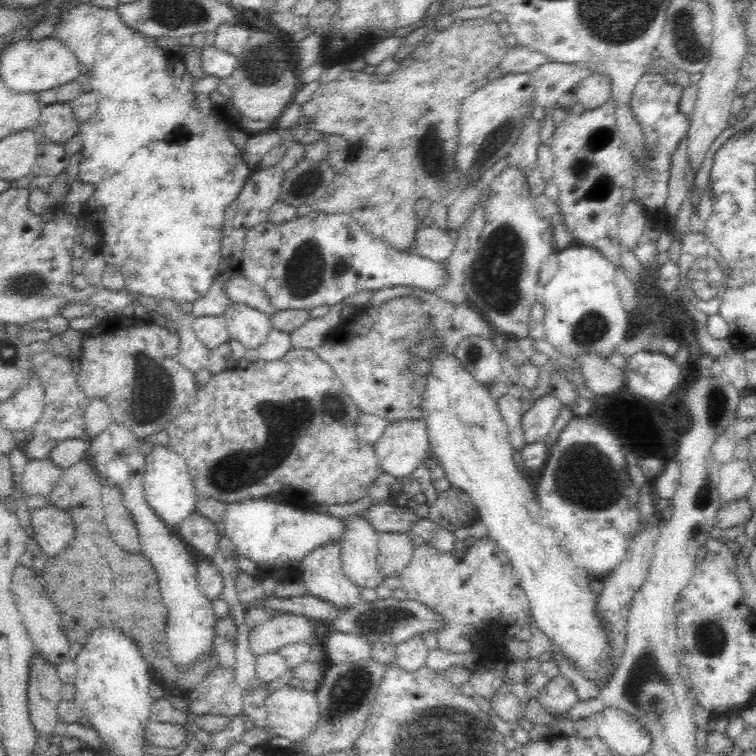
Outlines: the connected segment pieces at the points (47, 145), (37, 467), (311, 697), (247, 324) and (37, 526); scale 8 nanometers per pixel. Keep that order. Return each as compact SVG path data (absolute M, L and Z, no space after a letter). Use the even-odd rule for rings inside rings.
M39 124L34 125L32 129L39 153L36 156L36 165L29 174L29 176L33 176L31 184L26 186L26 189L28 192L34 189L42 189L47 192L56 177L67 170L70 154L64 151L62 144L48 140Z
M29 459L23 470L22 479L22 492L26 495L50 495L55 487L55 484L62 474L63 468L56 466L52 459Z
M287 684L267 694L264 706L267 710L265 727L263 729L262 727L254 727L252 730L245 731L242 736L241 741L252 748L270 741L275 736L285 736L291 741L301 741L307 739L316 728L319 708L314 691L306 691L303 688Z
M231 301L229 305L223 315L229 337L240 341L247 349L257 349L272 329L269 316L244 303Z
M52 504L32 512L30 517L34 540L49 558L64 551L76 536L72 518Z

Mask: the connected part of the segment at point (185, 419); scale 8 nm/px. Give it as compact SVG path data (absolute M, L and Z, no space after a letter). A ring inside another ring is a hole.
M290 349L282 358L274 361L258 359L252 361L245 368L236 366L234 369L224 369L218 374L212 375L207 383L197 387L196 396L193 396L178 416L172 418L167 426L169 434L169 447L181 457L185 458L188 472L191 474L195 495L197 499L213 498L225 503L242 502L246 499L264 496L270 492L286 492L286 494L304 494L309 492L310 502L318 502L322 505L344 505L367 496L370 485L383 471L373 446L363 445L357 437L355 429L360 411L350 395L343 389L341 380L334 374L332 367L324 362L313 349ZM256 456L260 456L260 464L256 464Z

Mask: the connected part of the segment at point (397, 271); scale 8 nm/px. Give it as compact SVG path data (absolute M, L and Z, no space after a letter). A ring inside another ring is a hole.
M312 209L307 215L294 217L288 222L274 224L269 220L247 230L240 274L257 284L267 294L274 311L296 309L310 311L319 306L332 307L360 291L391 286L418 286L431 293L448 282L448 269L444 261L433 261L418 252L399 251L379 237L368 234L348 214L328 214Z

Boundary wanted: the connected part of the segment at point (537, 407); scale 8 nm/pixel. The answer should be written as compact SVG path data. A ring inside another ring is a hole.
M550 393L534 401L521 418L526 444L543 441L558 418L561 402Z

